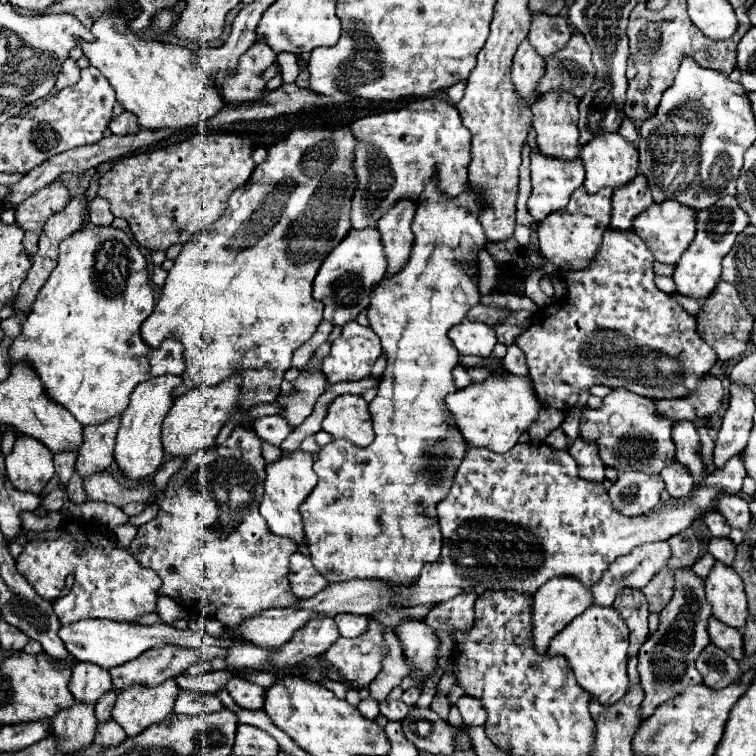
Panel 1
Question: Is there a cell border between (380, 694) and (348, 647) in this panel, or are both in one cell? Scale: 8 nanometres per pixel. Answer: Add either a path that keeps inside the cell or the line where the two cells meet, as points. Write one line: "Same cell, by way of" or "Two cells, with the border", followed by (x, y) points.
Two cells, with the border (367, 688), (380, 673), (384, 656), (387, 654), (387, 648), (383, 639), (385, 627)

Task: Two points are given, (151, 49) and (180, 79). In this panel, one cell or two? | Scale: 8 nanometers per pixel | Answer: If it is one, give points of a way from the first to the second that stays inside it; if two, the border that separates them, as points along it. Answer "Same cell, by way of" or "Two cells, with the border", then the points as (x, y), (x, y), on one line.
Same cell, by way of (167, 64)

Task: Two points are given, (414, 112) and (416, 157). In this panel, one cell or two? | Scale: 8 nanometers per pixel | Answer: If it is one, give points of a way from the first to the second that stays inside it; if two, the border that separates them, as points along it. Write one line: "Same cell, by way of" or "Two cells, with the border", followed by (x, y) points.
Same cell, by way of (428, 141)

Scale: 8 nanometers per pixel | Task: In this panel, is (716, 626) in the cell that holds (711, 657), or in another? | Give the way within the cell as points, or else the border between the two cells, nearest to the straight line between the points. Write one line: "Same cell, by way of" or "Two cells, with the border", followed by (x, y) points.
Two cells, with the border (711, 643), (715, 644), (718, 648), (721, 648), (724, 652), (727, 652), (728, 656), (731, 656), (734, 660), (737, 660), (740, 663)

